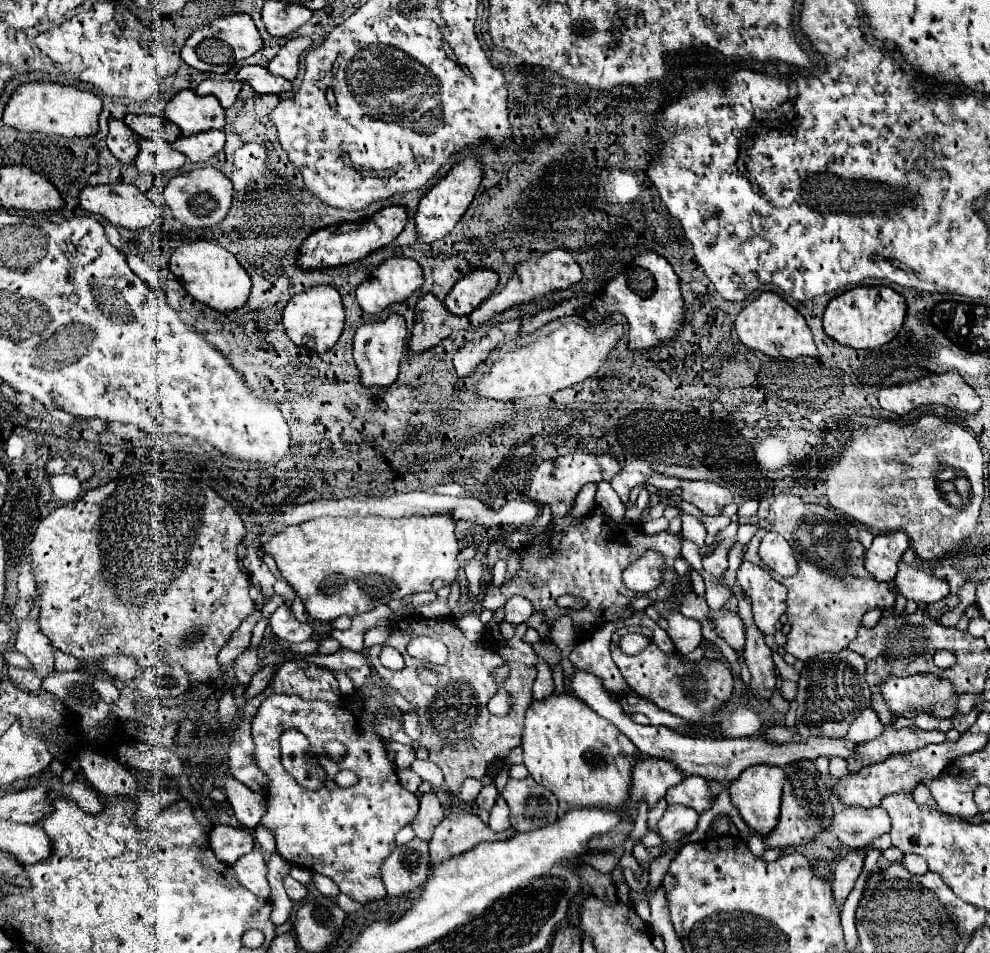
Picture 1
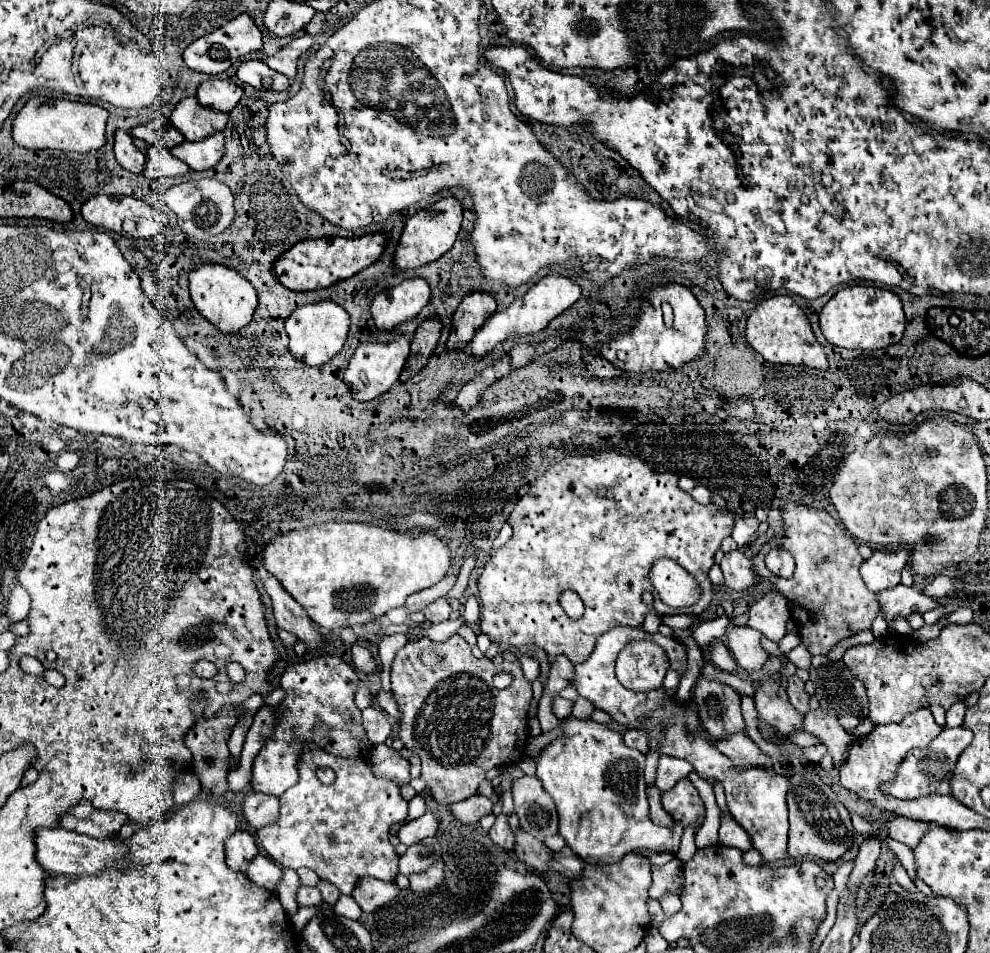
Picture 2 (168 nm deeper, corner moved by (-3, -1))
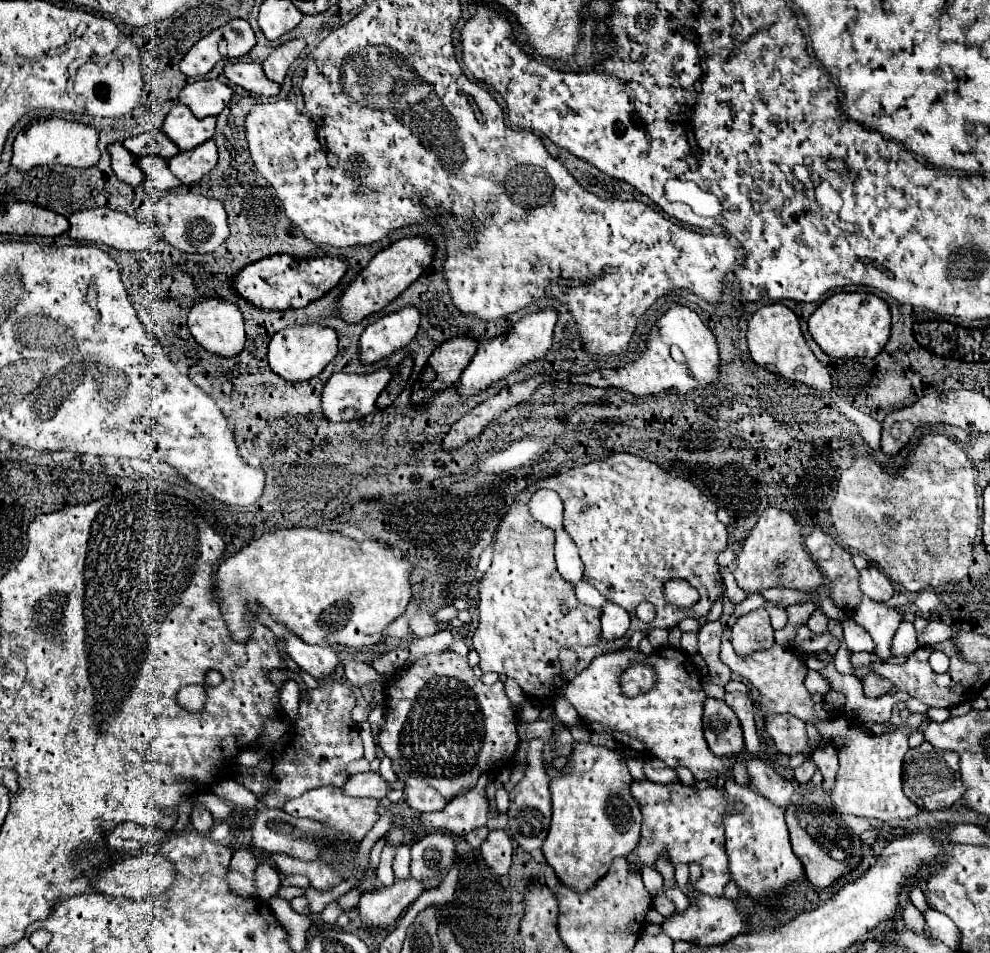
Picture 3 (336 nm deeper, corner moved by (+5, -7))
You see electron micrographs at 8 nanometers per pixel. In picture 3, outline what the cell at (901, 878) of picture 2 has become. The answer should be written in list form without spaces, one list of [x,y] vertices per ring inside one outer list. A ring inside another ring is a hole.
[[[907,902],[907,904],[901,906],[901,916],[903,916],[907,928],[917,930],[917,932],[925,930],[925,918],[923,918],[923,914],[911,902]]]

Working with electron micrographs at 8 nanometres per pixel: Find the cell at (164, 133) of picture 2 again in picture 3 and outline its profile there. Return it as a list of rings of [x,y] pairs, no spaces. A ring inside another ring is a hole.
[[[149,130],[139,136],[131,136],[123,144],[135,156],[157,154],[157,156],[169,160],[171,156],[175,156],[179,152],[179,148],[163,134],[163,130]]]

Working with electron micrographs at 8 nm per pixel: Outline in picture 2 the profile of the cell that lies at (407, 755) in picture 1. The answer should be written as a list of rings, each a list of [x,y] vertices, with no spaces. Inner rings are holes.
[[[379,744],[375,746],[369,756],[367,762],[371,762],[371,770],[377,778],[391,778],[391,782],[395,782],[397,786],[405,786],[411,778],[409,778],[409,762],[403,760],[399,756],[399,752],[395,752],[393,748]]]

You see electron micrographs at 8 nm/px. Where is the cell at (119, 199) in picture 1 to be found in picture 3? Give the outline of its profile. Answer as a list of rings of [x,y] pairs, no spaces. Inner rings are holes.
[[[107,206],[103,208],[91,208],[91,210],[79,210],[69,216],[69,236],[75,240],[85,240],[85,242],[97,242],[97,244],[107,244],[117,250],[145,250],[149,244],[157,240],[157,226],[147,224],[147,222],[137,222],[125,212],[111,210]]]

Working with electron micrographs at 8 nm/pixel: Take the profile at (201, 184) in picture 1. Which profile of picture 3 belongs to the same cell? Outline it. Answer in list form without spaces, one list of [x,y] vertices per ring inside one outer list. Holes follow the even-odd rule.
[[[169,192],[167,196],[155,202],[153,214],[157,222],[165,226],[163,238],[181,252],[191,252],[191,254],[215,252],[215,248],[219,248],[229,236],[227,214],[223,210],[223,204],[215,198],[207,198],[193,192],[187,192],[187,194]]]

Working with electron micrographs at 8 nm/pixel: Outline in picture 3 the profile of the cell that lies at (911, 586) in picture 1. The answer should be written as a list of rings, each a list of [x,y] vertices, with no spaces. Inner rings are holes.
[[[863,596],[851,618],[871,634],[873,642],[877,644],[875,654],[885,660],[891,658],[891,642],[899,624],[903,622],[903,612],[885,602],[875,602]]]

